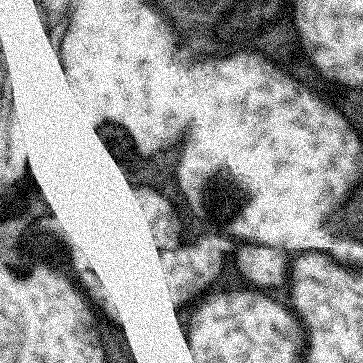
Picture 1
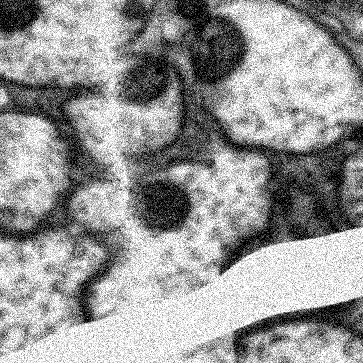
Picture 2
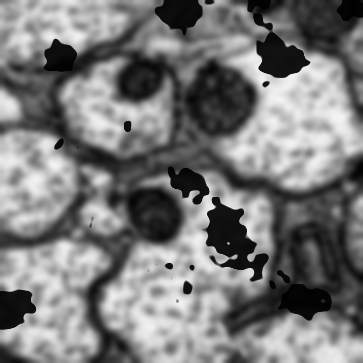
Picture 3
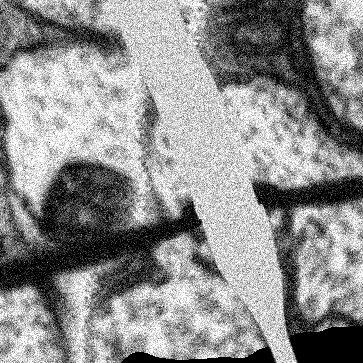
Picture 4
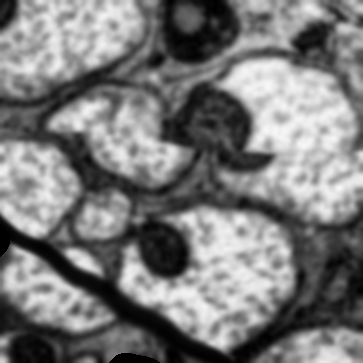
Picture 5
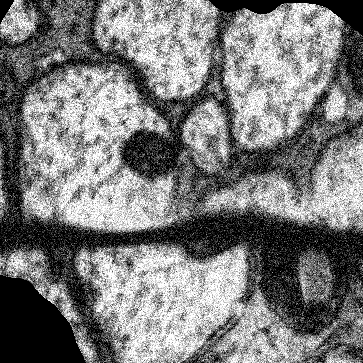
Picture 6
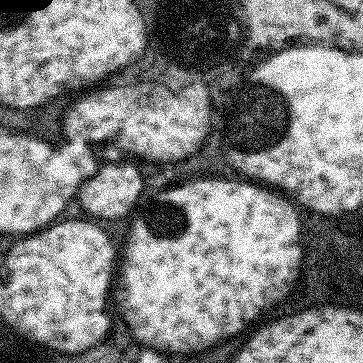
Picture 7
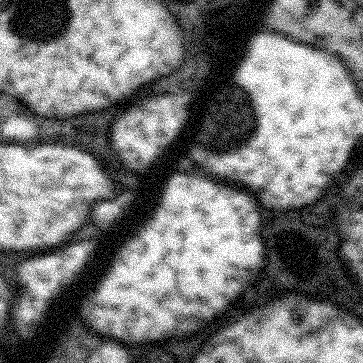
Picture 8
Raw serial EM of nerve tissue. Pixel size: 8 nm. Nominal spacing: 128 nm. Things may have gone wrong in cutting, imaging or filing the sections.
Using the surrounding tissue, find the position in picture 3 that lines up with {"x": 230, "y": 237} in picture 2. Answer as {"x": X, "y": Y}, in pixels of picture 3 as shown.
{"x": 236, "y": 293}

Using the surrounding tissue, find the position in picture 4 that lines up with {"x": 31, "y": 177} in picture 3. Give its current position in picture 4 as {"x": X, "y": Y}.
{"x": 168, "y": 312}

